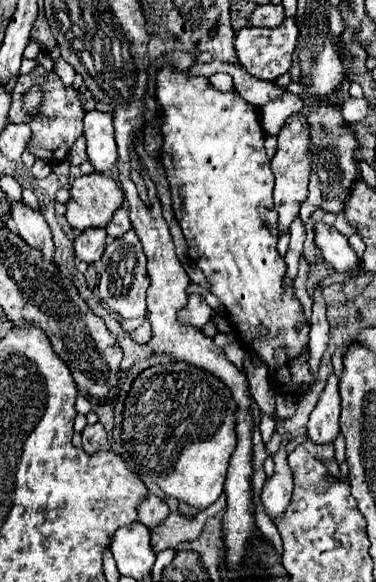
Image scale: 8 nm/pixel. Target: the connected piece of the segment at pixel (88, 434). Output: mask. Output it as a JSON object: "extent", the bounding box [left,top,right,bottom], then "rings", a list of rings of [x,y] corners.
{"extent":[83,422,109,454],"rings":[[[97,422],[93,426],[85,426],[85,430],[83,430],[83,448],[89,454],[93,454],[97,450],[109,450],[107,432],[105,432],[101,422]]]}

